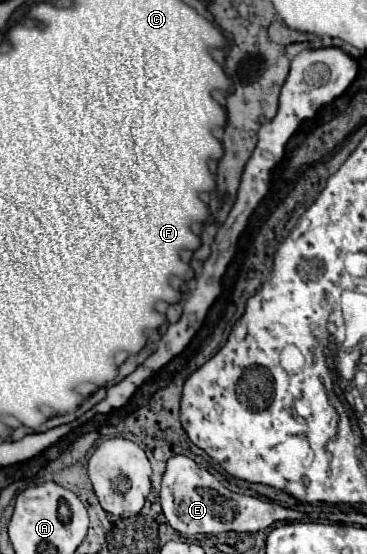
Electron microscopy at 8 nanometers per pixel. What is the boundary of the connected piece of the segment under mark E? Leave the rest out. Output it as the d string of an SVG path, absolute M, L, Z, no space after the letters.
M177 455L167 461L167 471L161 483L161 507L165 509L167 523L186 538L196 534L217 535L228 531L253 533L267 529L279 521L292 522L303 517L301 512L268 499L227 491L217 481L217 477L213 477L209 471L205 471L205 467L197 465L185 455Z

